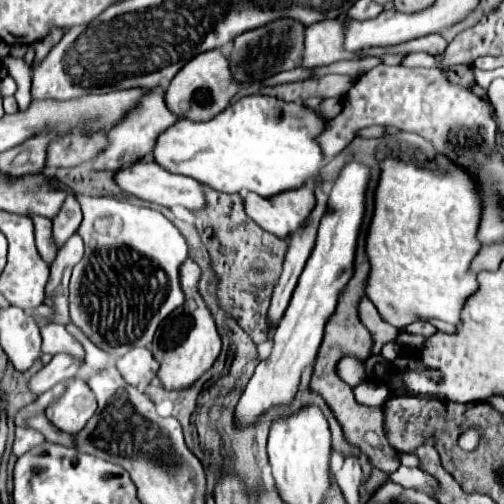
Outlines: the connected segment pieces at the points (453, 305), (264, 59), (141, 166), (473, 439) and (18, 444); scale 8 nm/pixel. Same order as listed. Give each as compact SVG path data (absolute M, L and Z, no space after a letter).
M385 132L375 148L375 156L379 156L381 176L375 188L375 210L365 246L371 266L365 294L385 322L399 330L415 320L429 318L439 318L457 326L461 302L473 294L473 290L477 290L477 280L473 274L469 274L469 264L481 246L475 238L481 214L477 186L469 174L453 166L453 162L449 162L443 154L437 154L437 150L433 150L425 138L411 132Z
M279 18L275 22L269 22L267 26L259 26L259 28L247 30L245 34L239 34L233 40L233 56L229 58L229 68L233 70L235 82L259 84L273 74L301 66L303 48L305 48L303 40L305 40L305 24L291 18Z
M135 162L127 168L117 170L117 174L113 176L117 186L127 192L133 194L141 200L165 206L165 208L173 208L173 206L183 206L187 210L199 210L205 208L205 198L203 198L203 188L197 180L189 178L189 176L177 176L167 172L165 168L161 168L157 162Z
M469 428L469 430L465 430L465 432L459 436L457 444L459 444L463 450L473 450L473 448L477 448L479 438L481 438L481 430L479 430L479 428Z
M17 428L17 432L15 432L15 442L13 442L13 448L11 448L11 450L13 450L15 456L21 456L21 454L25 454L27 450L39 446L43 440L45 440L43 434L37 432L37 430L33 430L33 428Z

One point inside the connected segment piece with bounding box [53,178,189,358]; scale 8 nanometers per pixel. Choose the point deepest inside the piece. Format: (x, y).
(117, 297)

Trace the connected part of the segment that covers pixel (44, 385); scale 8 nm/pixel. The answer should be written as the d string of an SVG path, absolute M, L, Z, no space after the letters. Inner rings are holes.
M67 354L53 356L53 360L47 366L43 366L35 376L31 376L29 390L35 396L39 396L51 390L59 382L73 380L77 376L77 370L79 370L79 362L73 362L73 358L69 358Z

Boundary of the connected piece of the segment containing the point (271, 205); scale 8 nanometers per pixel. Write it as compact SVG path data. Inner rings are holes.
M301 186L271 198L249 192L243 202L245 214L253 218L255 224L279 238L287 238L295 228L303 226L315 206L315 196L311 186Z

